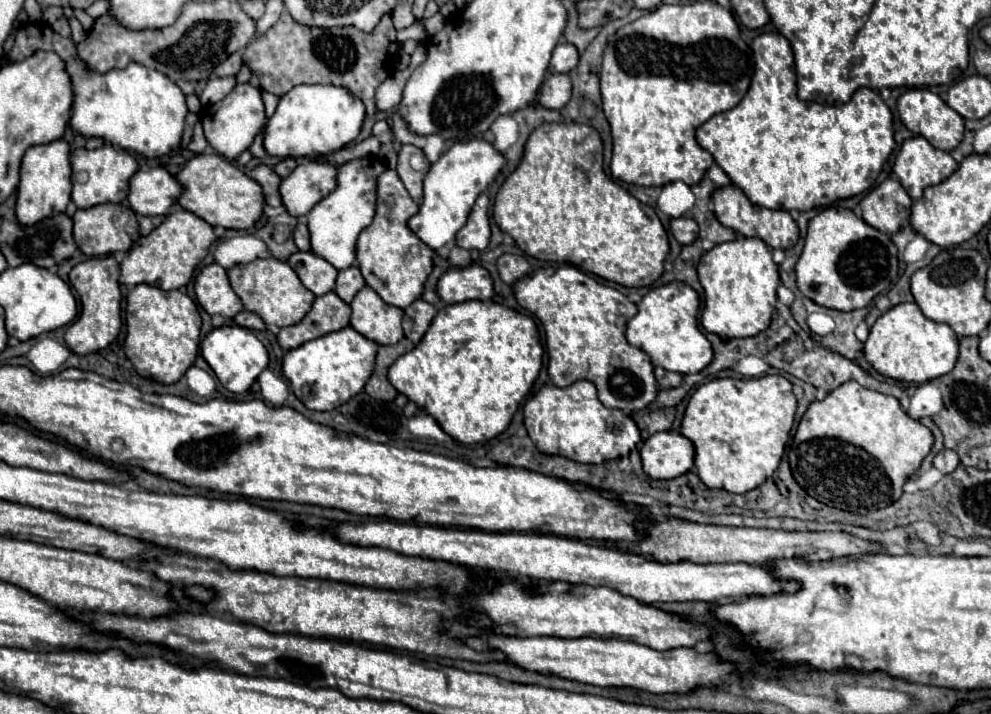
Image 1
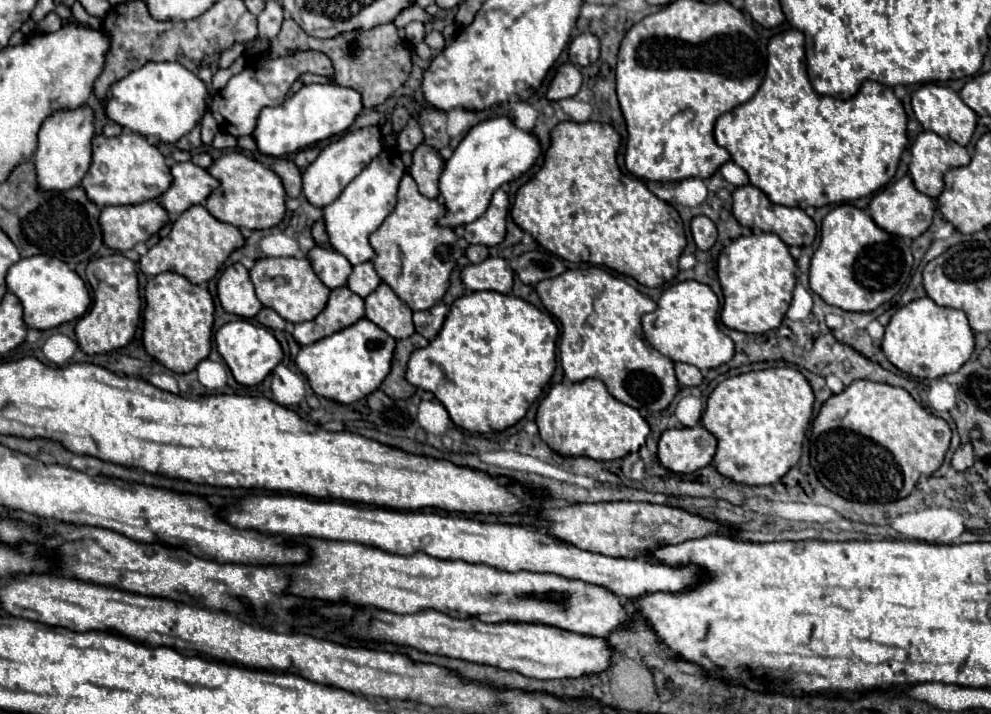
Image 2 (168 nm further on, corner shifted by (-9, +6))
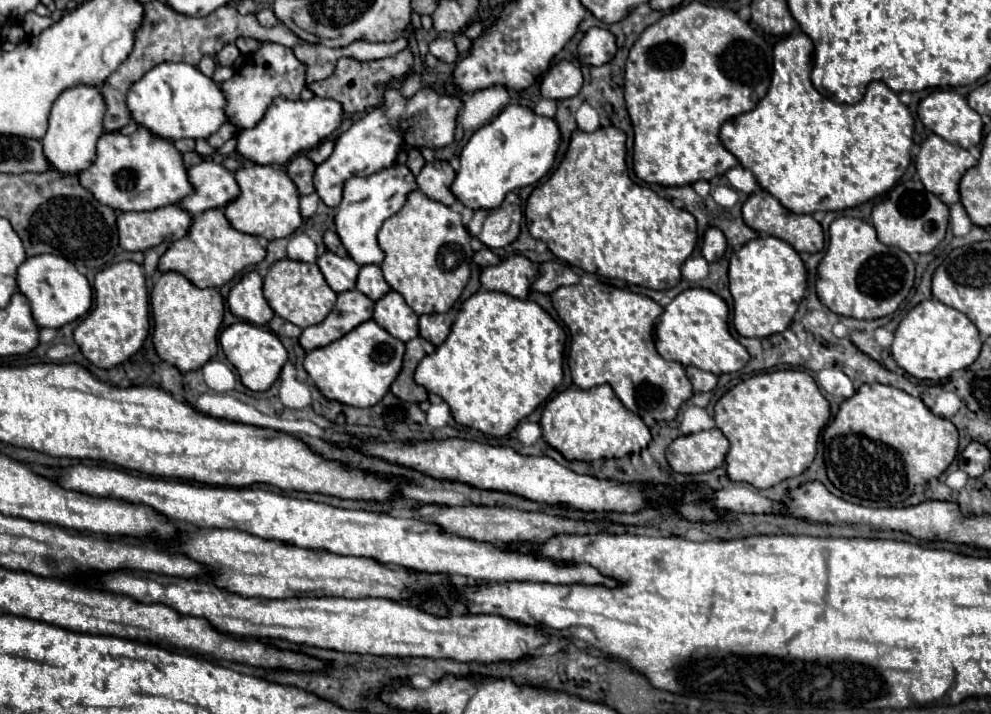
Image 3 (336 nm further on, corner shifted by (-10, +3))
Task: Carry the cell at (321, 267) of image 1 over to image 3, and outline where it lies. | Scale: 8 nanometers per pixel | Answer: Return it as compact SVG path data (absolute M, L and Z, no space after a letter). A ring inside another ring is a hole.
M327 251L317 259L317 265L319 265L321 273L325 275L329 287L335 293L355 289L357 273L359 273L361 267L351 257L339 257L339 255Z

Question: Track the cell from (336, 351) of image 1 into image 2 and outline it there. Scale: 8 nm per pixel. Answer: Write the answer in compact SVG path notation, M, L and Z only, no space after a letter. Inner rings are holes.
M362 318L354 326L334 332L314 344L302 346L296 356L296 366L306 376L316 396L340 404L352 404L374 392L386 378L386 372L390 372L394 344L396 340L392 336L386 336L382 328Z

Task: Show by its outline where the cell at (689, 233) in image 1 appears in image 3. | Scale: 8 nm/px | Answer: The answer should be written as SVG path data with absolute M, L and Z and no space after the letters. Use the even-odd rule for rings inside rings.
M711 227L711 231L707 231L707 235L703 237L703 257L713 263L719 261L725 255L727 243L725 243L725 235L721 231L715 231L715 227Z

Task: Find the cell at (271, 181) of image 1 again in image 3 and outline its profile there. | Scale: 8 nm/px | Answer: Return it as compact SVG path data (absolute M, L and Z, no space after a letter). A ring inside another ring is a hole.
M297 155L295 159L289 161L287 173L295 181L297 189L301 195L309 195L315 191L313 187L313 173L315 173L315 163L307 155Z

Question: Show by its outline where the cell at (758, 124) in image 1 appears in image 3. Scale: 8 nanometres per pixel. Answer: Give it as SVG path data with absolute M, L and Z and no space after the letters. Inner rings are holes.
M805 33L789 35L773 49L773 77L767 95L753 111L733 117L721 127L723 145L739 159L741 167L749 169L757 183L781 201L793 213L843 211L857 207L885 191L889 191L907 171L913 145L913 115L883 81L873 81L867 87L863 101L855 105L835 103L817 93L811 83L811 53L813 43Z

